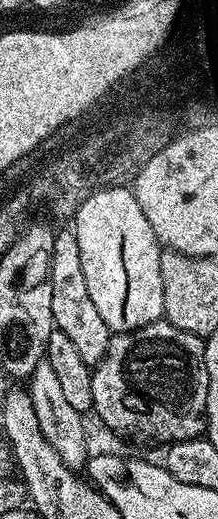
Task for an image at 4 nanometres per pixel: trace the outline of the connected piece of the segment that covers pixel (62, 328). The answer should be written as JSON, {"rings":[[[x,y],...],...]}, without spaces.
{"rings":[[[72,229],[59,230],[54,237],[52,257],[52,317],[55,328],[76,345],[76,353],[85,363],[97,365],[106,355],[112,332],[104,325],[104,317],[96,309],[88,294],[88,281],[84,281],[84,265],[80,265],[80,241]]]}

